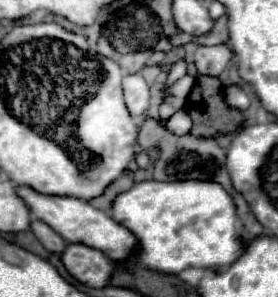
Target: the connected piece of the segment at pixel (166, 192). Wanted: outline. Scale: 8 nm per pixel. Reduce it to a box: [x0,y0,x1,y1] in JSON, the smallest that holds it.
[113,179,247,273]

